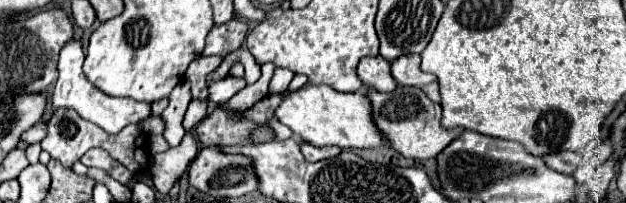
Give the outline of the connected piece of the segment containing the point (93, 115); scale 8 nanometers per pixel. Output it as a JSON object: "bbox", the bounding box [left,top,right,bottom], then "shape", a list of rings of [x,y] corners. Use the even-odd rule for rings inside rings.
{"bbox":[50,40,152,134],"shape":[[[72,40],[60,50],[60,60],[58,60],[60,76],[58,76],[54,90],[52,90],[52,96],[50,96],[50,104],[54,108],[72,108],[82,118],[86,118],[88,122],[94,122],[96,126],[100,126],[108,134],[118,134],[124,126],[138,124],[144,118],[150,118],[152,112],[150,112],[148,102],[138,102],[132,98],[114,98],[114,96],[100,92],[90,82],[86,82],[86,76],[82,72],[82,62],[84,62],[84,52],[82,52],[80,40]]]}

